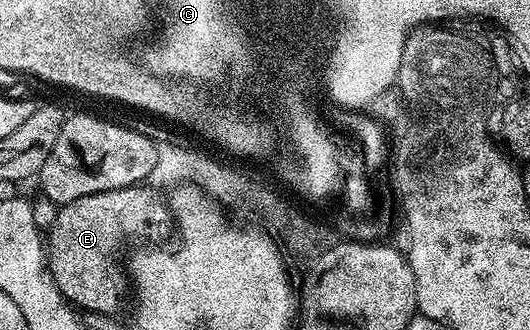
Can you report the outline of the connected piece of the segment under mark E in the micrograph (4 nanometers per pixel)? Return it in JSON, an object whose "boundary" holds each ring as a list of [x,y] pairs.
{"boundary":[[[139,183],[126,189],[84,195],[61,206],[57,212],[44,245],[50,278],[71,306],[82,311],[113,314],[118,305],[118,289],[110,278],[110,260],[122,237],[133,233],[142,237],[169,225],[171,228],[172,216],[165,198],[149,184]]]}

